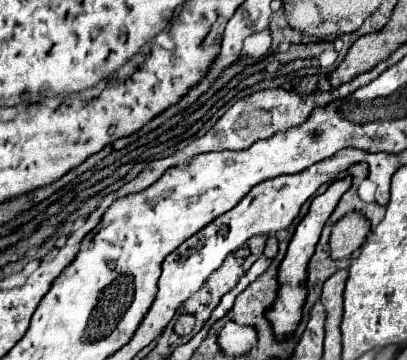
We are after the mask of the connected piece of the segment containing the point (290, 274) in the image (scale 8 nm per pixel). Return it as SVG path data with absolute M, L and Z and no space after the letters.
M347 175L345 179L339 179L335 181L333 185L329 185L329 189L323 193L323 195L317 195L313 201L311 201L311 207L309 207L309 213L303 217L303 221L297 225L295 229L295 235L289 243L289 249L287 249L287 255L285 259L281 261L279 265L279 289L277 289L277 301L273 301L273 309L269 309L269 313L265 313L265 317L269 317L269 323L273 325L273 333L277 333L277 341L285 341L287 337L291 337L301 321L301 313L303 313L303 305L305 305L305 299L307 299L307 293L305 293L305 277L307 277L307 263L309 259L313 257L315 253L315 245L319 241L319 235L323 231L323 225L327 223L329 215L333 213L333 209L337 207L339 199L343 197L343 193L351 187L351 177Z

